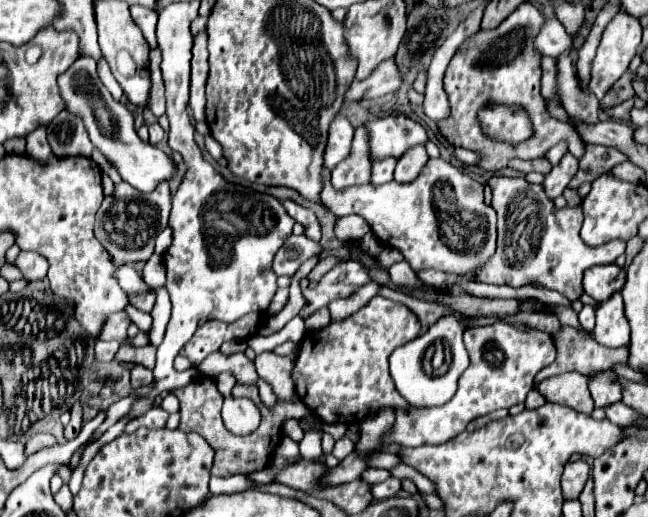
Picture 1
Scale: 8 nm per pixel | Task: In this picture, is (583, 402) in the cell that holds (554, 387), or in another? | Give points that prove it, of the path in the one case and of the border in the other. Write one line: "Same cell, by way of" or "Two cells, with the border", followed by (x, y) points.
Same cell, by way of (558, 383)

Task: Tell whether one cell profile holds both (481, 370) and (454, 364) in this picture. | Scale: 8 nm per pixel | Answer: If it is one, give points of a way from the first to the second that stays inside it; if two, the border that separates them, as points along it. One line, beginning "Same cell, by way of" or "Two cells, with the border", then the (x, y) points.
Two cells, with the border (413, 407), (431, 408), (443, 406), (454, 397), (458, 380), (469, 366), (469, 354), (463, 341), (466, 328)

